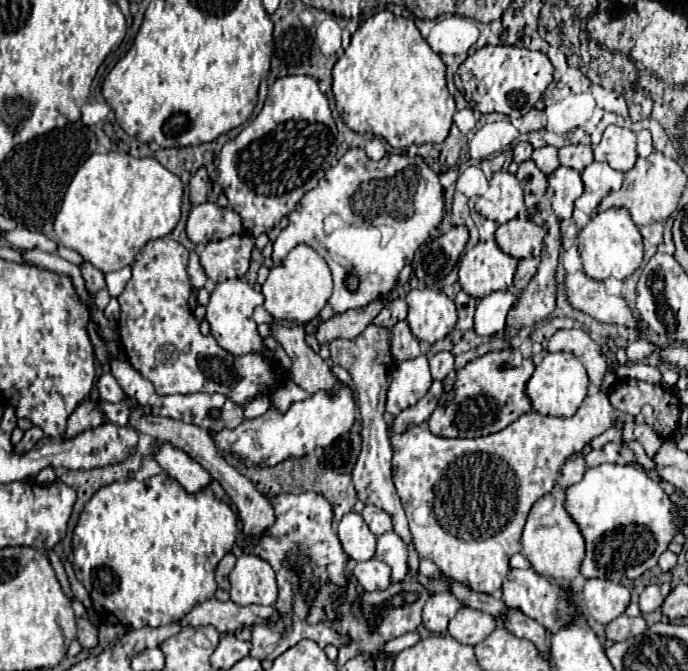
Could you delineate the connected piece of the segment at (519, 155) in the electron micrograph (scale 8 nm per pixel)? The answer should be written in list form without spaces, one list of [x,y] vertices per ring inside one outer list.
[[[524,141],[524,143],[518,143],[516,147],[514,147],[514,161],[516,163],[522,163],[522,161],[528,161],[530,159],[530,155],[532,155],[532,145],[528,143],[528,141]]]

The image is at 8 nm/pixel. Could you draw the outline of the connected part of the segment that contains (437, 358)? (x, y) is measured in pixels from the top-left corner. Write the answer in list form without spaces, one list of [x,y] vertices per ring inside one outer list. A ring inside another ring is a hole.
[[[448,351],[436,353],[430,357],[430,371],[434,379],[444,379],[450,371],[454,371],[454,355]]]

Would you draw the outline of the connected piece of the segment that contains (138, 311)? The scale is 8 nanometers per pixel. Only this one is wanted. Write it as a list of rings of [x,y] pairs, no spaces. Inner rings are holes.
[[[156,239],[142,247],[132,277],[118,297],[120,301],[120,341],[128,361],[152,381],[158,395],[220,393],[244,405],[252,397],[276,391],[284,379],[274,363],[262,353],[232,357],[212,335],[202,335],[188,305],[192,285],[186,273],[188,249],[174,239]]]

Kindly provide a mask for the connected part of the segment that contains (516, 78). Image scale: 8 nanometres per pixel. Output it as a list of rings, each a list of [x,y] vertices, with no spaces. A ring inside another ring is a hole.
[[[484,45],[476,49],[460,65],[458,77],[464,85],[464,97],[472,109],[480,113],[504,113],[510,119],[524,117],[542,97],[552,81],[552,63],[540,51],[530,51],[516,45]]]

